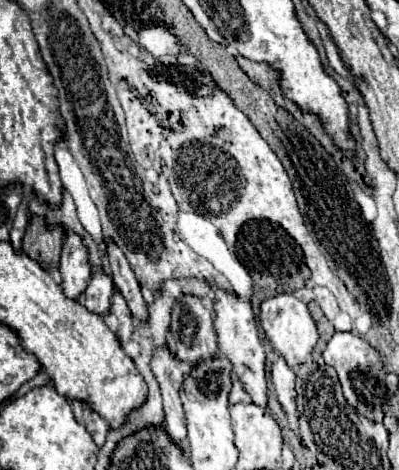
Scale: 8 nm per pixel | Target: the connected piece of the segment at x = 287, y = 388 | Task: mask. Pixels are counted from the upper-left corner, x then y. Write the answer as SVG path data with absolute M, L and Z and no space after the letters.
M278 357L272 365L272 385L276 389L278 401L282 405L282 409L286 411L286 415L290 419L298 419L298 409L296 409L296 389L294 389L294 371L286 365L286 361L282 361L282 357Z

